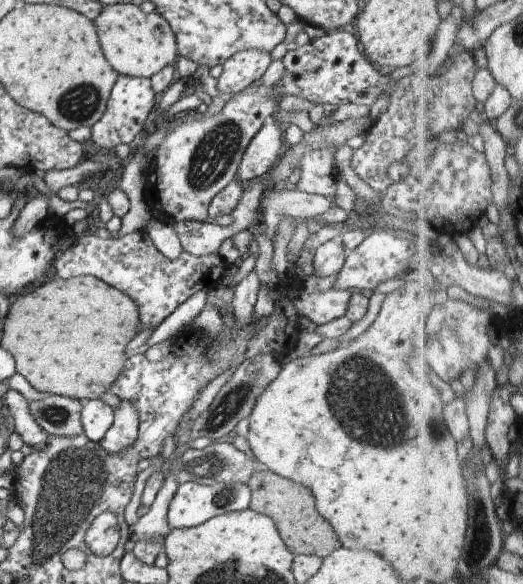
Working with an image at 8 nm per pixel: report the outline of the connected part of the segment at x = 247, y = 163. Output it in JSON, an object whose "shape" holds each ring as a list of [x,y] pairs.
{"shape":[[[270,120],[249,143],[237,175],[242,181],[261,179],[269,175],[273,164],[283,156],[286,144],[280,127]]]}

